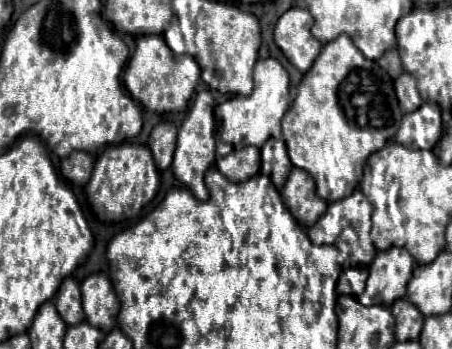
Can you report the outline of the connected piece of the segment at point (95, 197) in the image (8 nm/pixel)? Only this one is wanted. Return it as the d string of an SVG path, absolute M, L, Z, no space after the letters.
M121 143L109 145L95 163L91 181L87 183L87 199L101 221L119 221L139 213L159 189L159 171L145 145Z

